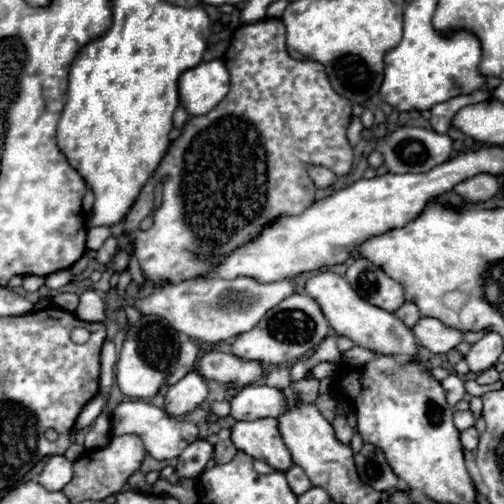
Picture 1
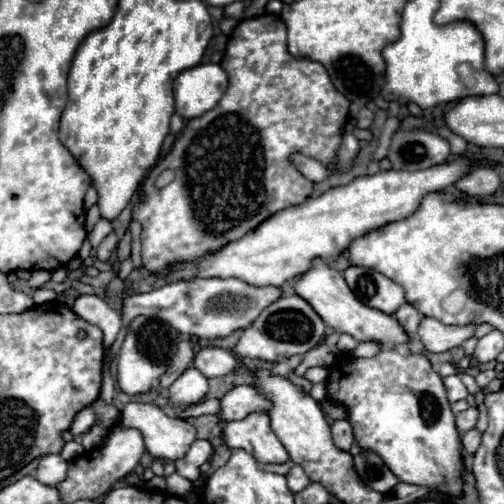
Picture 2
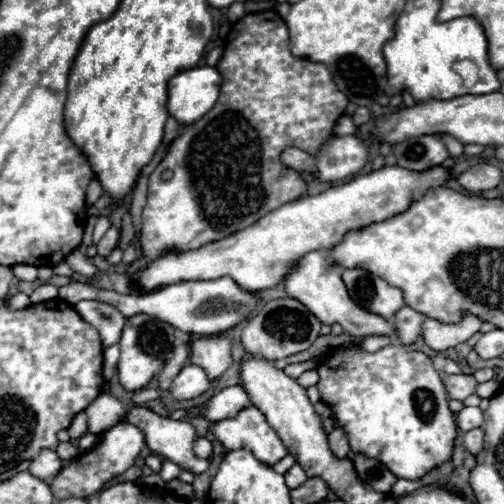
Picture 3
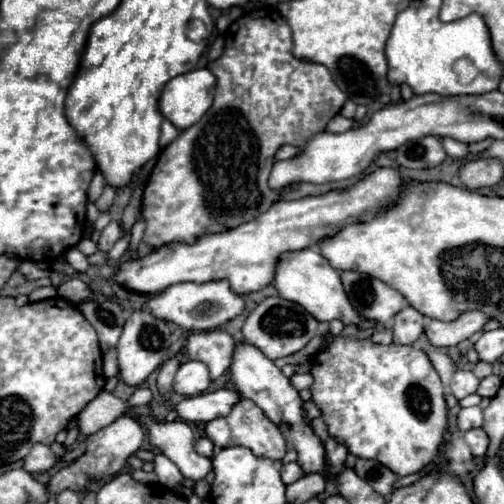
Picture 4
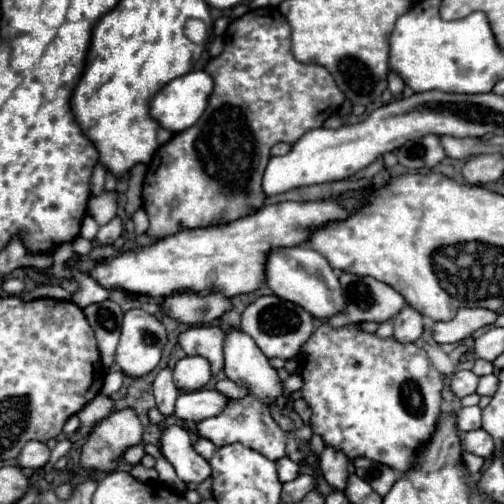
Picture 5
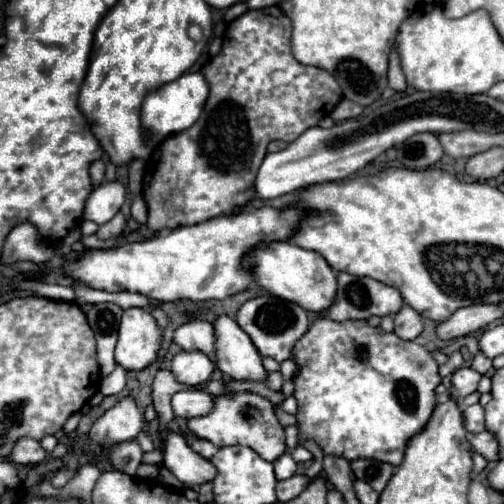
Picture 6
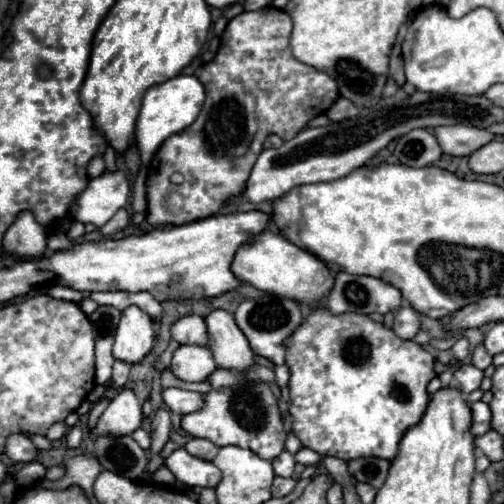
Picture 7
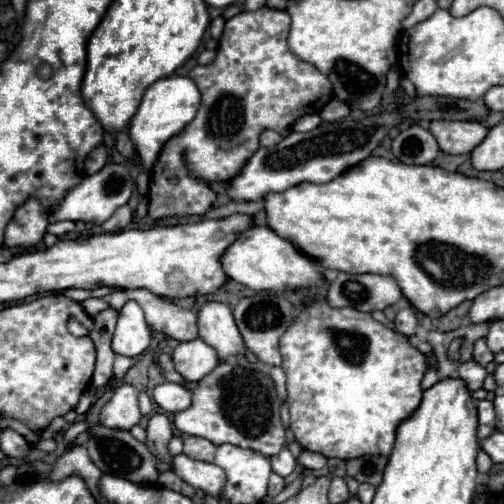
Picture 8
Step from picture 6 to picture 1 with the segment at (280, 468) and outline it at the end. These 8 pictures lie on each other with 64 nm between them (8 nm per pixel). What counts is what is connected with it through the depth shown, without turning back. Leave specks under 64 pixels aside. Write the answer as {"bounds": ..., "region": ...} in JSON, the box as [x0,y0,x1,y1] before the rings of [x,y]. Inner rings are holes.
{"bounds":[286,466,312,496],"region":[[[292,466],[288,472],[286,472],[286,478],[288,478],[288,484],[290,484],[290,490],[300,496],[304,492],[308,492],[312,488],[308,476],[304,474],[304,470],[300,466]]]}

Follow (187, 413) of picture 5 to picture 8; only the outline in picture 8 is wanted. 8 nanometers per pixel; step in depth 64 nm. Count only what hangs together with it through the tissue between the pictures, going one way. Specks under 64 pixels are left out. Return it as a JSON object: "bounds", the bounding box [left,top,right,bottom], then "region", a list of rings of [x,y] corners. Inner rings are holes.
{"bounds":[154,382,192,414],"region":[[[164,382],[154,388],[154,400],[162,410],[176,414],[192,406],[192,392],[180,384]]]}

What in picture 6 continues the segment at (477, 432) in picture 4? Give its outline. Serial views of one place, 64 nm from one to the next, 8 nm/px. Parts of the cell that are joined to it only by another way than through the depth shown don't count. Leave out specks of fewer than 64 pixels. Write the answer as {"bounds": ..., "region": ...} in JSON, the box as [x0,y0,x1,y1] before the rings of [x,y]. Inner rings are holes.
{"bounds":[468,432,498,460],"region":[[[478,432],[468,436],[472,452],[482,454],[486,460],[498,460],[498,440],[490,432]]]}

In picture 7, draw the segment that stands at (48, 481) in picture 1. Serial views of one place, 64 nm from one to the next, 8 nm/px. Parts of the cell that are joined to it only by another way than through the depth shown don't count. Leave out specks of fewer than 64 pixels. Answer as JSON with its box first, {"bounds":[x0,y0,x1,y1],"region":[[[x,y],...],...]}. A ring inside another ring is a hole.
{"bounds":[6,434,38,462],"region":[[[12,434],[6,444],[6,454],[14,462],[34,462],[38,458],[38,448],[28,436],[22,434]]]}

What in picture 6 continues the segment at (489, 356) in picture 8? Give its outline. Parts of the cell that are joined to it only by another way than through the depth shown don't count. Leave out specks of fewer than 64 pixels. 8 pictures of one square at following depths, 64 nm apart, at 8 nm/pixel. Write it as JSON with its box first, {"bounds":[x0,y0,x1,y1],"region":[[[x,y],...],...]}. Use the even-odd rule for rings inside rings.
{"bounds":[472,354,492,374],"region":[[[476,354],[474,356],[474,360],[472,360],[472,368],[476,370],[476,372],[480,372],[480,374],[486,374],[490,368],[492,368],[492,360],[488,360],[484,354]]]}

